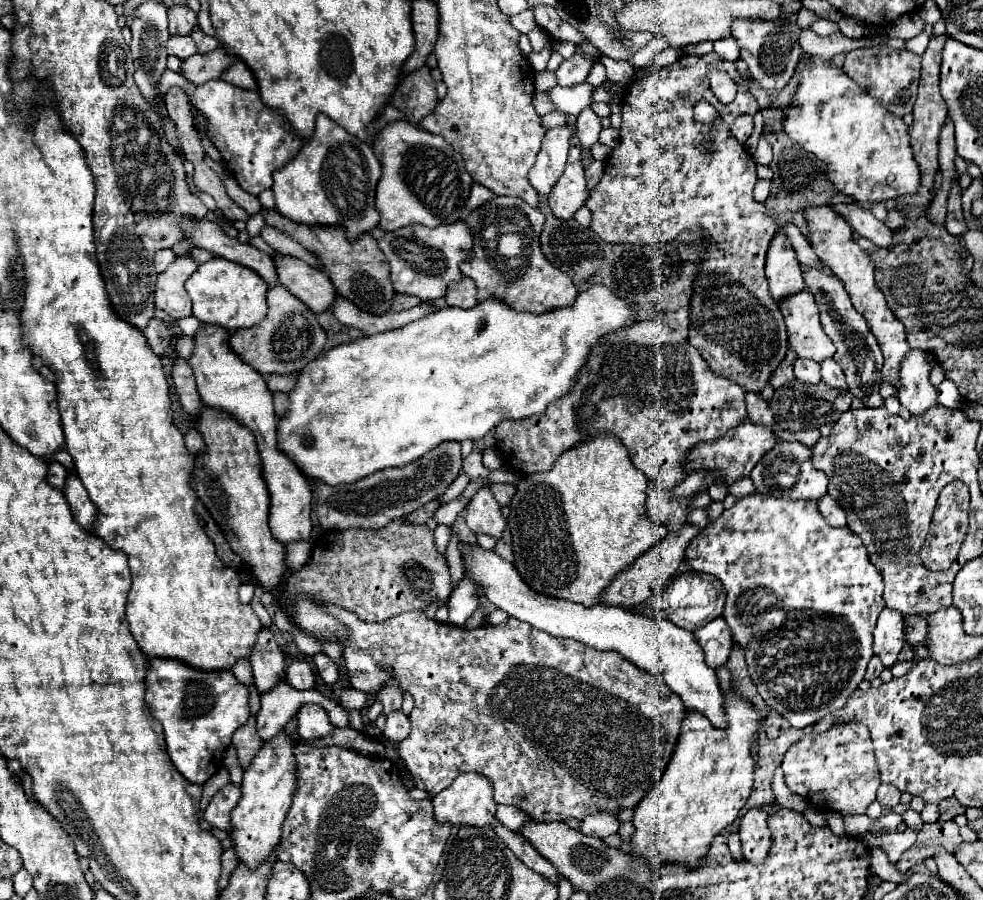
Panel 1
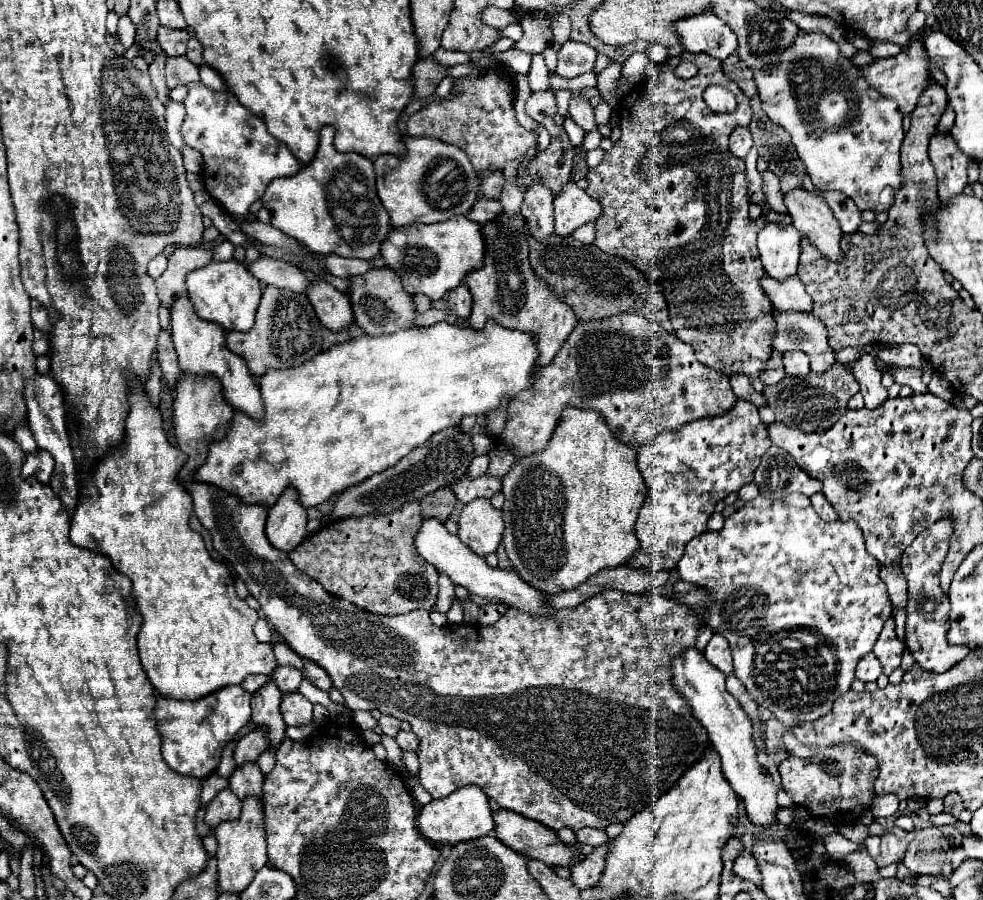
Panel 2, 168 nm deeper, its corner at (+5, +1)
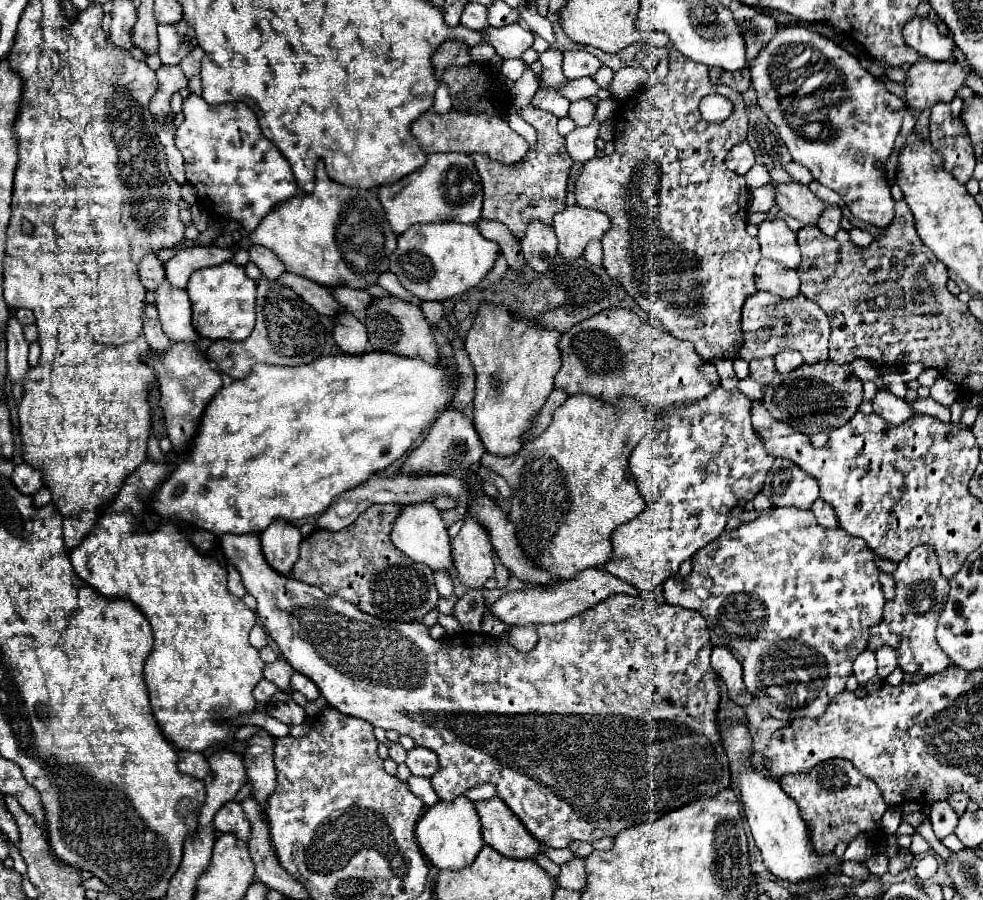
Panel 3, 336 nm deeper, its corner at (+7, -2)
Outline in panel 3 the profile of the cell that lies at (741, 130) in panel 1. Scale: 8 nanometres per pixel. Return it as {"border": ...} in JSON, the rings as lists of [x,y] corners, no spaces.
{"border":[[[748,141],[734,145],[734,149],[730,149],[726,155],[726,167],[738,175],[746,175],[752,165],[754,165],[754,151],[750,149]]]}

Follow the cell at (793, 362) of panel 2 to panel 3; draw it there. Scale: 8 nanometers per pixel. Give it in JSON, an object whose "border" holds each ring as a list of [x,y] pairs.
{"border":[[[782,351],[782,353],[778,353],[778,355],[774,357],[774,361],[776,361],[778,373],[790,373],[790,371],[798,369],[798,365],[804,363],[804,361],[802,361],[802,355],[796,353],[796,351]]]}

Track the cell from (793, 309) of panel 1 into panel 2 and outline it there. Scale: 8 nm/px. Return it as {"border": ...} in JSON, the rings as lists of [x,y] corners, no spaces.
{"border":[[[764,274],[760,278],[760,286],[762,286],[764,294],[770,298],[772,306],[778,310],[800,310],[800,312],[812,310],[812,298],[804,290],[804,284],[798,276],[778,282],[778,280],[770,278],[768,274]]]}

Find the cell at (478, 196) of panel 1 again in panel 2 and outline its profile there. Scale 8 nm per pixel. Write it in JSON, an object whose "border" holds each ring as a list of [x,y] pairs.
{"border":[[[478,198],[476,206],[468,212],[468,218],[478,222],[478,224],[488,224],[488,222],[494,222],[498,216],[502,214],[502,206],[500,202],[492,202],[492,200],[486,200],[486,198]]]}

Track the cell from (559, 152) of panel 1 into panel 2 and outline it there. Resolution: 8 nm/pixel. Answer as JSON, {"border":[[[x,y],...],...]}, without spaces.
{"border":[[[542,184],[532,186],[524,196],[520,212],[536,242],[546,242],[554,234],[552,192],[546,186]]]}

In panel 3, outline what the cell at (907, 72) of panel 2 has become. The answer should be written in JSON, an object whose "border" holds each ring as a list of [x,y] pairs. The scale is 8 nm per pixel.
{"border":[[[918,59],[906,71],[904,89],[908,111],[920,115],[924,109],[932,109],[938,101],[950,103],[960,85],[964,85],[966,73],[960,63],[938,63],[930,59]]]}

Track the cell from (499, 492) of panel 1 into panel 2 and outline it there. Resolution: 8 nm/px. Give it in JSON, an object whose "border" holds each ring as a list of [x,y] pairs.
{"border":[[[488,474],[480,478],[462,478],[450,486],[450,490],[462,504],[468,504],[476,498],[492,498],[496,492],[500,492],[500,488],[502,488],[500,478]]]}

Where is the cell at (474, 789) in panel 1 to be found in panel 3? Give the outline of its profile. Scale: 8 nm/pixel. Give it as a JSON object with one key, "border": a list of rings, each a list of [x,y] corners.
{"border":[[[458,797],[454,801],[438,801],[426,809],[426,813],[418,819],[416,839],[432,865],[438,869],[462,869],[474,861],[474,857],[484,847],[482,829],[478,821],[478,811],[474,809],[474,801],[468,797]]]}

